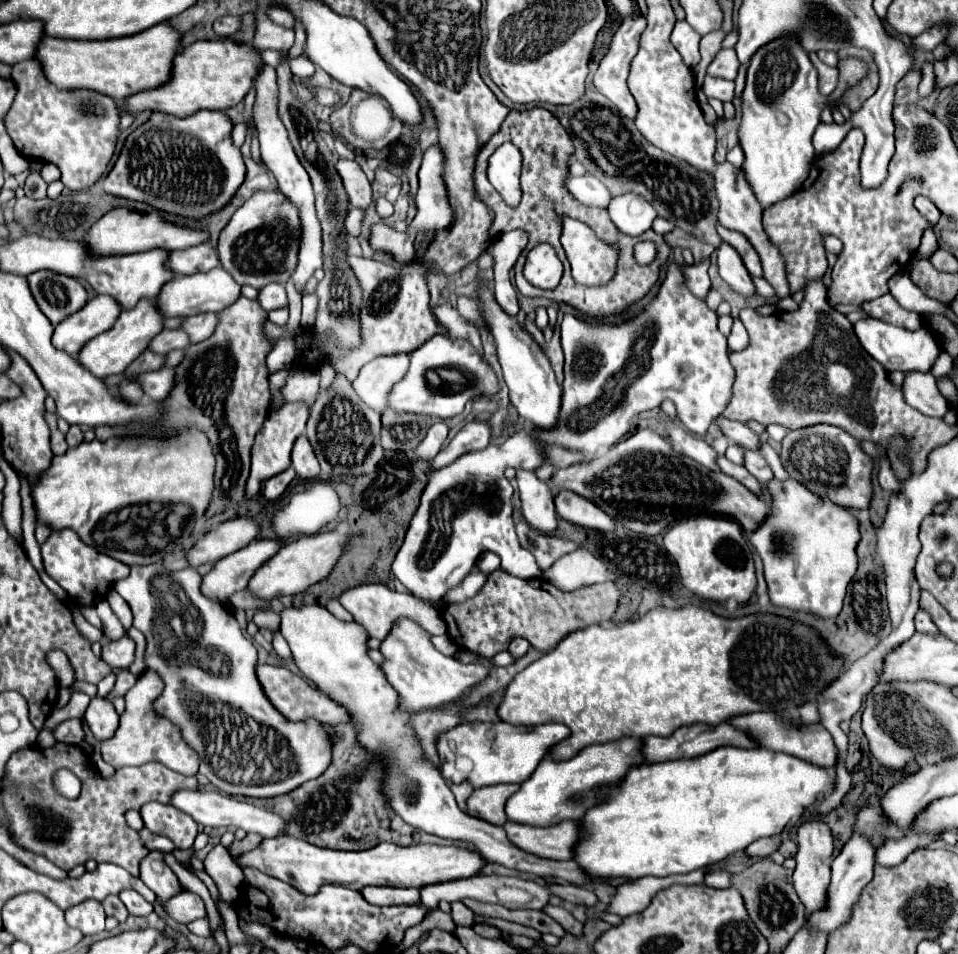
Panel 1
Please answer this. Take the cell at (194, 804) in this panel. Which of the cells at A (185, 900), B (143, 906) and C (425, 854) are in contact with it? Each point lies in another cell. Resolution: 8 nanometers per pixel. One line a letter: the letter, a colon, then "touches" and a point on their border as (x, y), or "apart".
A: apart
B: apart
C: touches (274, 836)

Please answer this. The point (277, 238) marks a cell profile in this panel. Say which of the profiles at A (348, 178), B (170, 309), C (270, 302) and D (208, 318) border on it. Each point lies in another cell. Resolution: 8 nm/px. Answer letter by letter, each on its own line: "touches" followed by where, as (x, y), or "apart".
A: apart
B: touches (230, 274)
C: touches (271, 283)
D: apart

